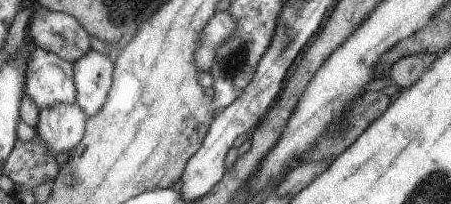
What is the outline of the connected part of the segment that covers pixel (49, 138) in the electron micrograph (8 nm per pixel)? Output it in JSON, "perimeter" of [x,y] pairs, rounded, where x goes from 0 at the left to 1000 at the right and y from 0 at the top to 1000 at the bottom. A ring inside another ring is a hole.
{"perimeter":[[[171,500],[98,525],[80,613],[93,696],[124,770],[137,740],[160,735],[184,672],[195,574]]]}

